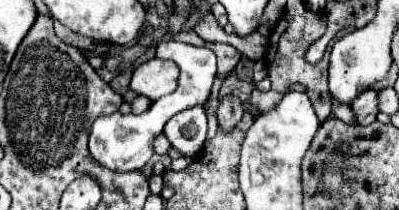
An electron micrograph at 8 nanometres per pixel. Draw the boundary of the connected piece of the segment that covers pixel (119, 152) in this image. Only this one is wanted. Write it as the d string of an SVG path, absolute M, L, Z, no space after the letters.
M165 41L165 43L157 45L155 55L163 57L163 59L173 59L179 65L179 69L181 69L179 87L173 93L157 99L151 105L151 109L141 115L113 113L113 115L97 117L97 121L91 127L91 135L89 135L89 151L91 151L93 159L107 169L113 169L113 171L141 169L155 153L153 141L157 135L163 133L163 127L171 119L171 115L175 115L183 109L195 107L195 105L205 105L211 95L211 87L213 87L213 81L217 75L217 59L211 49L193 47L193 45L179 43L179 41Z

